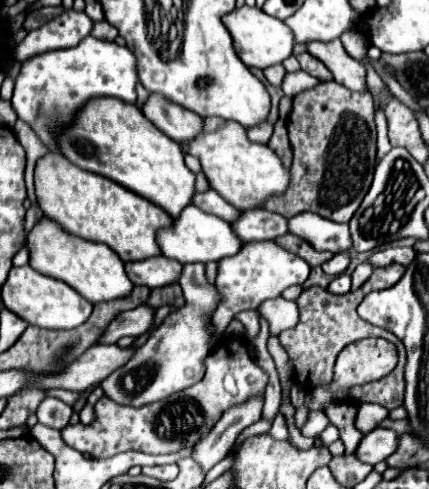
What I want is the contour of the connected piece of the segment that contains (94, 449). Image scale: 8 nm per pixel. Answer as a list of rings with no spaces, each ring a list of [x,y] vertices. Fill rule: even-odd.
[[[230,339],[220,343],[206,359],[206,375],[196,385],[174,393],[172,397],[132,409],[126,405],[116,405],[102,397],[94,405],[94,421],[90,425],[78,423],[62,429],[62,439],[80,453],[90,453],[96,459],[114,457],[124,451],[142,453],[174,453],[182,447],[194,447],[216,421],[222,417],[224,409],[244,403],[252,395],[264,393],[268,375],[254,363],[250,347],[244,339]]]

